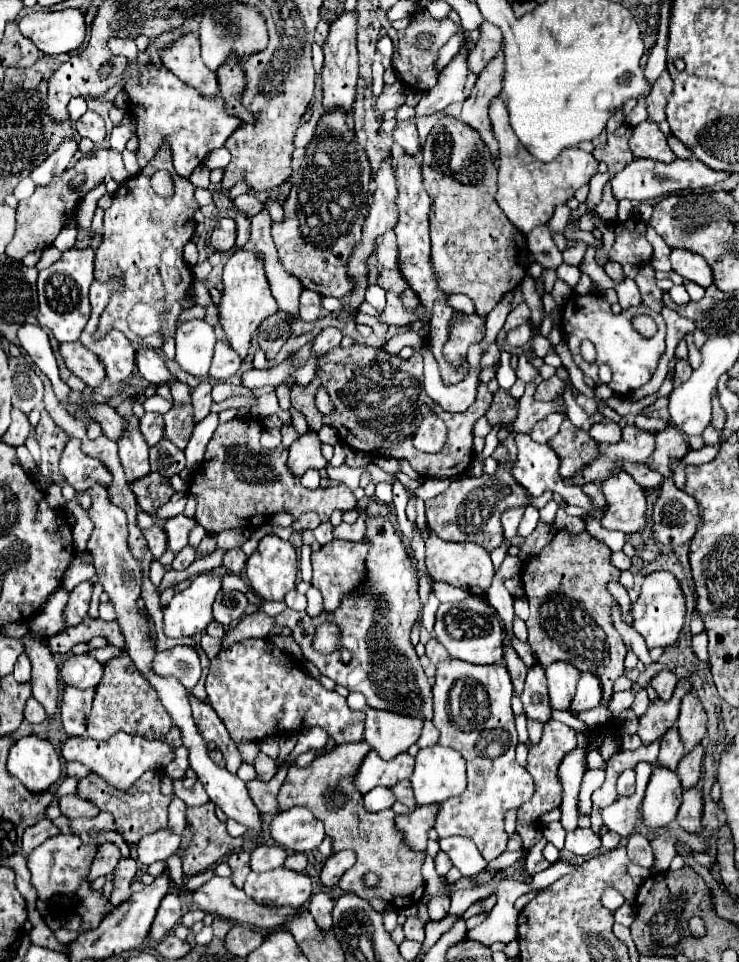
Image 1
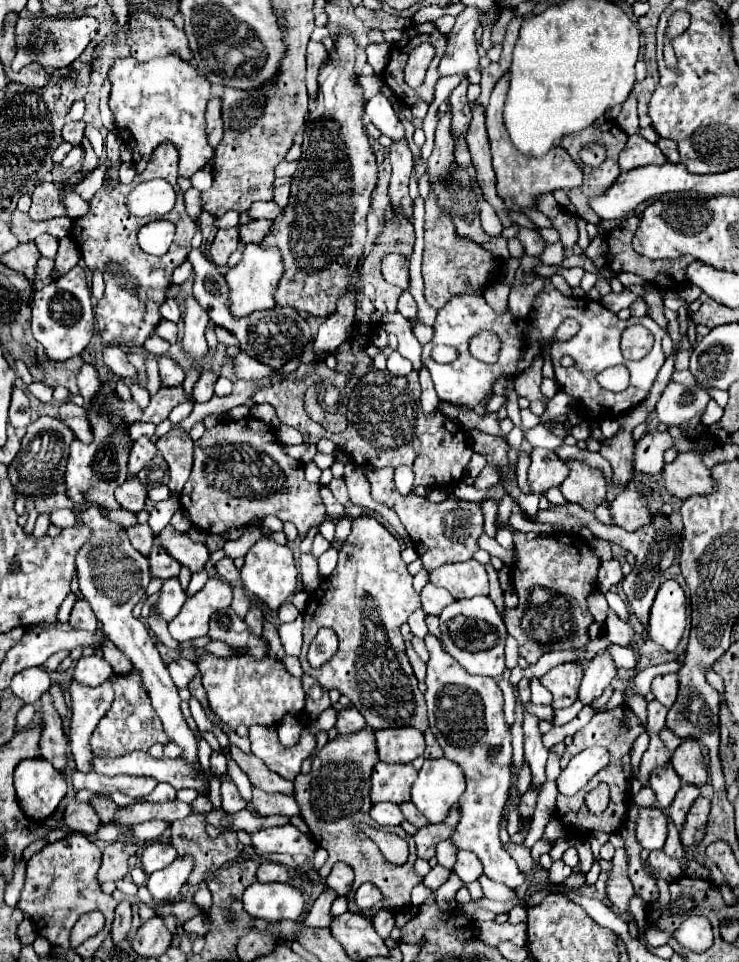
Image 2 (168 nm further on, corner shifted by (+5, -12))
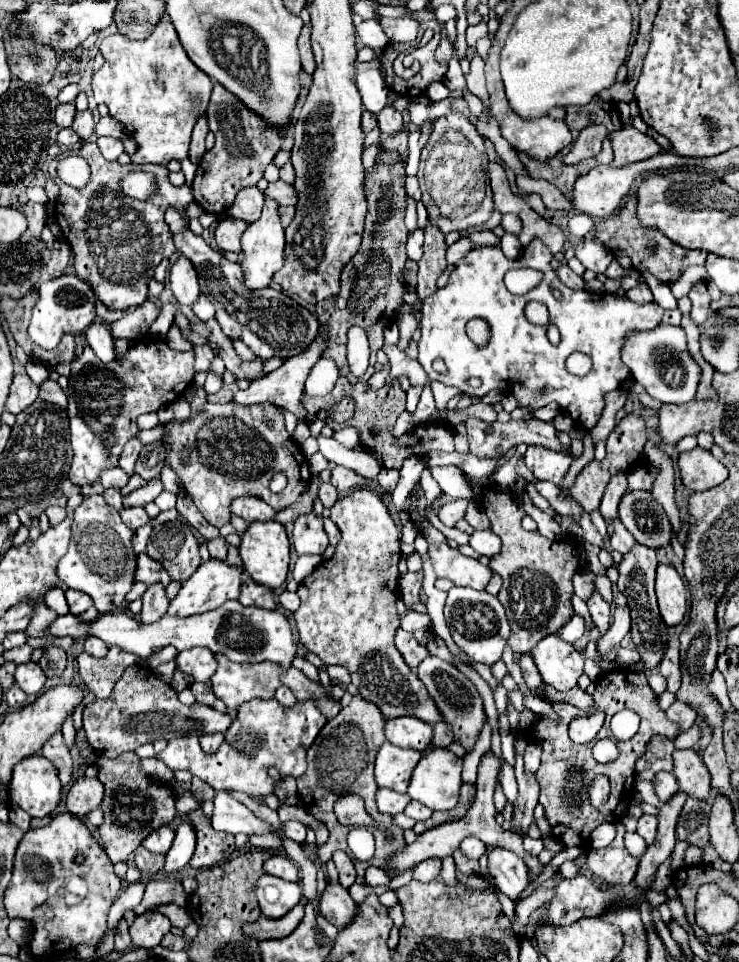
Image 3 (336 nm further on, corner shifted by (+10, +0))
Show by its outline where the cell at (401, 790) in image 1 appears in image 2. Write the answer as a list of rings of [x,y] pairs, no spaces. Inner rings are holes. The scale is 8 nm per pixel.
[[[403,802],[403,804],[399,804],[399,806],[401,806],[401,812],[403,812],[405,820],[409,820],[413,826],[421,828],[421,826],[429,824],[429,822],[427,822],[427,818],[425,818],[417,808],[415,808],[415,804],[413,804],[413,802]]]

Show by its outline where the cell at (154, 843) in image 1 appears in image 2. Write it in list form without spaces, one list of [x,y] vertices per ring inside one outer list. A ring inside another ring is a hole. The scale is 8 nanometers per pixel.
[[[155,842],[155,844],[145,846],[145,850],[141,854],[141,868],[145,874],[153,874],[161,868],[167,868],[175,858],[177,858],[175,848],[171,844]]]

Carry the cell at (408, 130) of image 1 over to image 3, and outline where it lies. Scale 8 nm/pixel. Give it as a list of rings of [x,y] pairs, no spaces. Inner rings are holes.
[[[378,68],[358,70],[354,76],[354,84],[356,84],[360,98],[362,98],[362,104],[366,106],[368,112],[378,114],[386,106],[388,86],[384,84],[384,78],[382,78]]]

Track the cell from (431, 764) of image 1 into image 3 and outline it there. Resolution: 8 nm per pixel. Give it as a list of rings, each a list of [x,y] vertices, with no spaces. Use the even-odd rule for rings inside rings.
[[[442,748],[424,752],[414,768],[408,794],[430,810],[452,810],[460,798],[460,764],[462,760]]]

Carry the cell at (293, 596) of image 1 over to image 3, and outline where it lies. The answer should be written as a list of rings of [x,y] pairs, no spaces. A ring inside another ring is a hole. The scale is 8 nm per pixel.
[[[284,590],[284,592],[278,596],[278,600],[280,600],[280,606],[282,606],[284,610],[288,610],[288,612],[298,610],[298,606],[300,606],[300,598],[298,598],[296,592],[288,592],[288,590]]]

